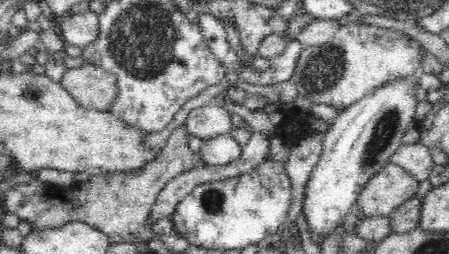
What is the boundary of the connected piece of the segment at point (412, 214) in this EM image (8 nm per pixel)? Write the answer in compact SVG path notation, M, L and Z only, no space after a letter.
M425 179L425 182L423 181L423 184L419 186L419 190L417 190L417 194L413 198L407 200L395 212L389 214L393 232L404 233L419 229L421 212L423 212L423 200L425 200L427 194L429 194L429 180Z

